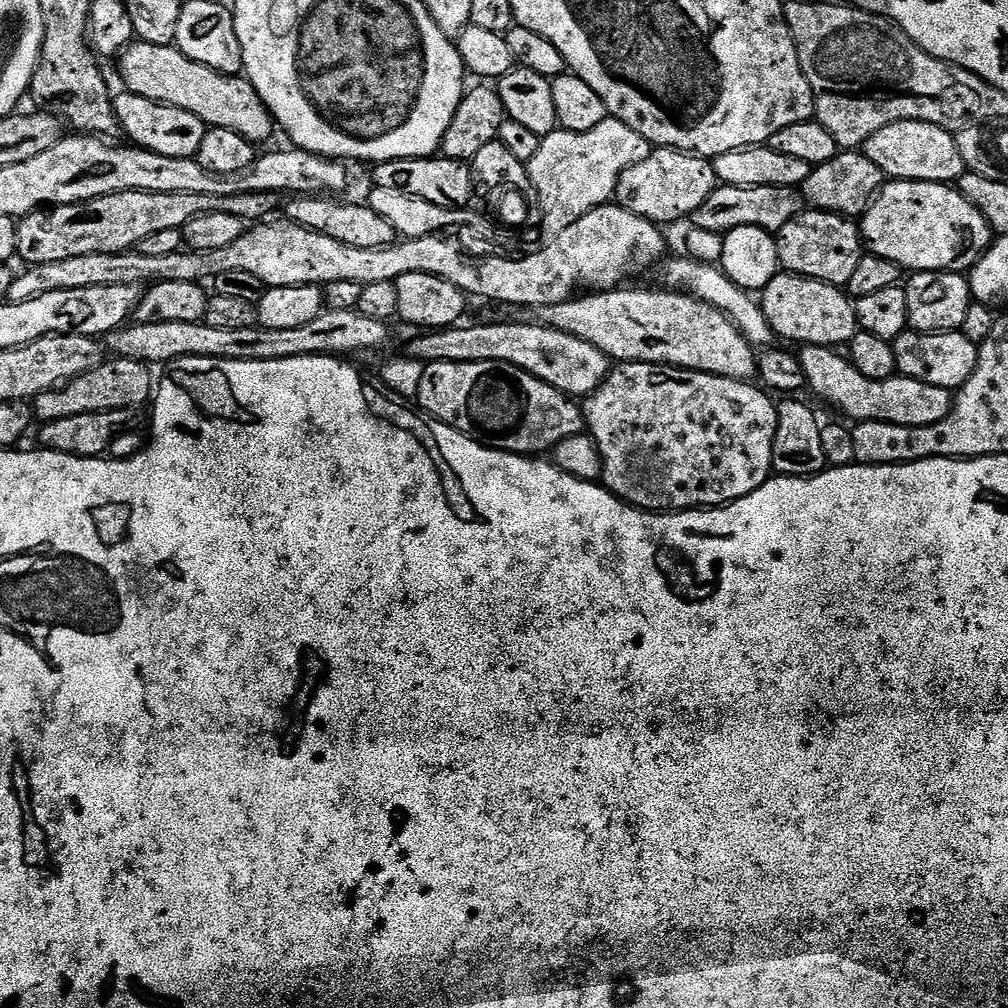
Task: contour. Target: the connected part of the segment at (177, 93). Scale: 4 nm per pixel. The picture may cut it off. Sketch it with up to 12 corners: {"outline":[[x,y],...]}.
{"outline":[[171,44],[119,57],[135,96],[190,110],[260,146],[274,121],[243,75],[223,76]]}

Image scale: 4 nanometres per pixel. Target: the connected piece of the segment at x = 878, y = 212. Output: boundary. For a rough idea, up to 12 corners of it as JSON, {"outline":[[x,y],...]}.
{"outline":[[885,183],[867,251],[913,272],[967,273],[992,225],[955,187]]}

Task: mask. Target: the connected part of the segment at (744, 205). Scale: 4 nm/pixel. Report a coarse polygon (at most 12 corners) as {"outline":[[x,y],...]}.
{"outline":[[720,184],[690,219],[721,234],[777,233],[805,211],[800,188]]}

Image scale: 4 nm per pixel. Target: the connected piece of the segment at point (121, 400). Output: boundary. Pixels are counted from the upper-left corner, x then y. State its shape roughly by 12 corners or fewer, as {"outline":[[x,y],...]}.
{"outline":[[108,358],[32,401],[41,425],[74,414],[139,410],[149,365]]}

